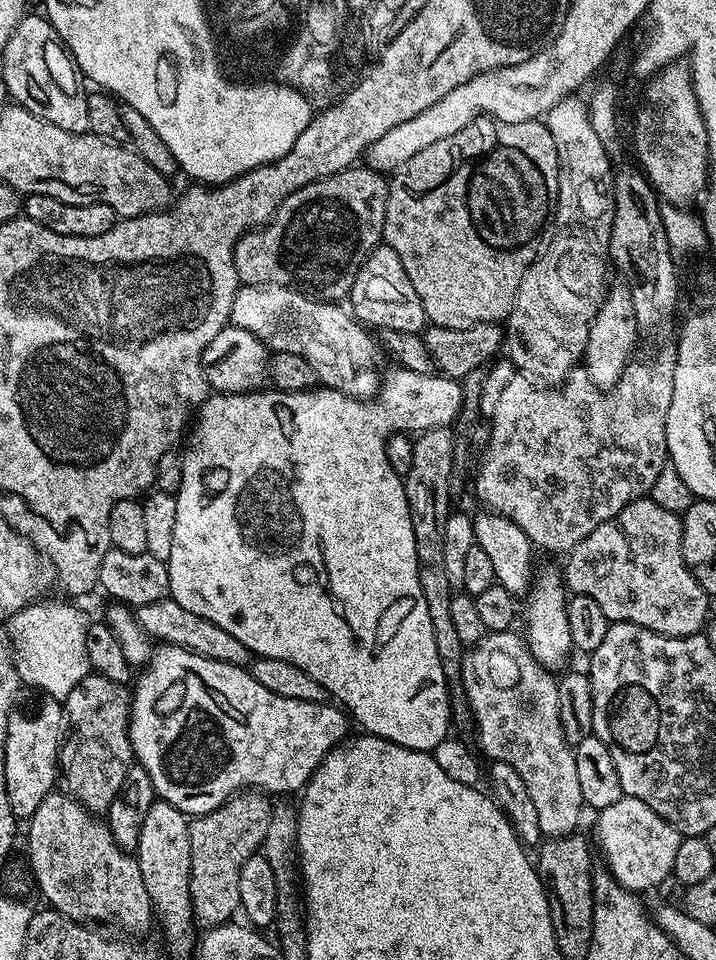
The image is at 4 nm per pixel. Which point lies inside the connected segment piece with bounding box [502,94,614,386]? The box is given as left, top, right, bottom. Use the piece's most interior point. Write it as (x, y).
(560, 294)

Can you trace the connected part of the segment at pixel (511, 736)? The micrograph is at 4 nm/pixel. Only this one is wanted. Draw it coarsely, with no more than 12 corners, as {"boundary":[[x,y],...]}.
{"boundary":[[527,639],[460,661],[479,751],[522,774],[545,837],[586,805],[558,680]]}

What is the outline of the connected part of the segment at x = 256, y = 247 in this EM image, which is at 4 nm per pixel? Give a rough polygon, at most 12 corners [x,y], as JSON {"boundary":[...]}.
{"boundary":[[385,173],[302,186],[236,241],[241,285],[343,301],[381,243]]}

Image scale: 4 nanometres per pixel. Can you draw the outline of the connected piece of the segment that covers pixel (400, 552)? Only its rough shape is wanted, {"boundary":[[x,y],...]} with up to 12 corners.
{"boundary":[[399,366],[209,395],[178,606],[306,670],[367,735],[453,727],[396,432]]}

